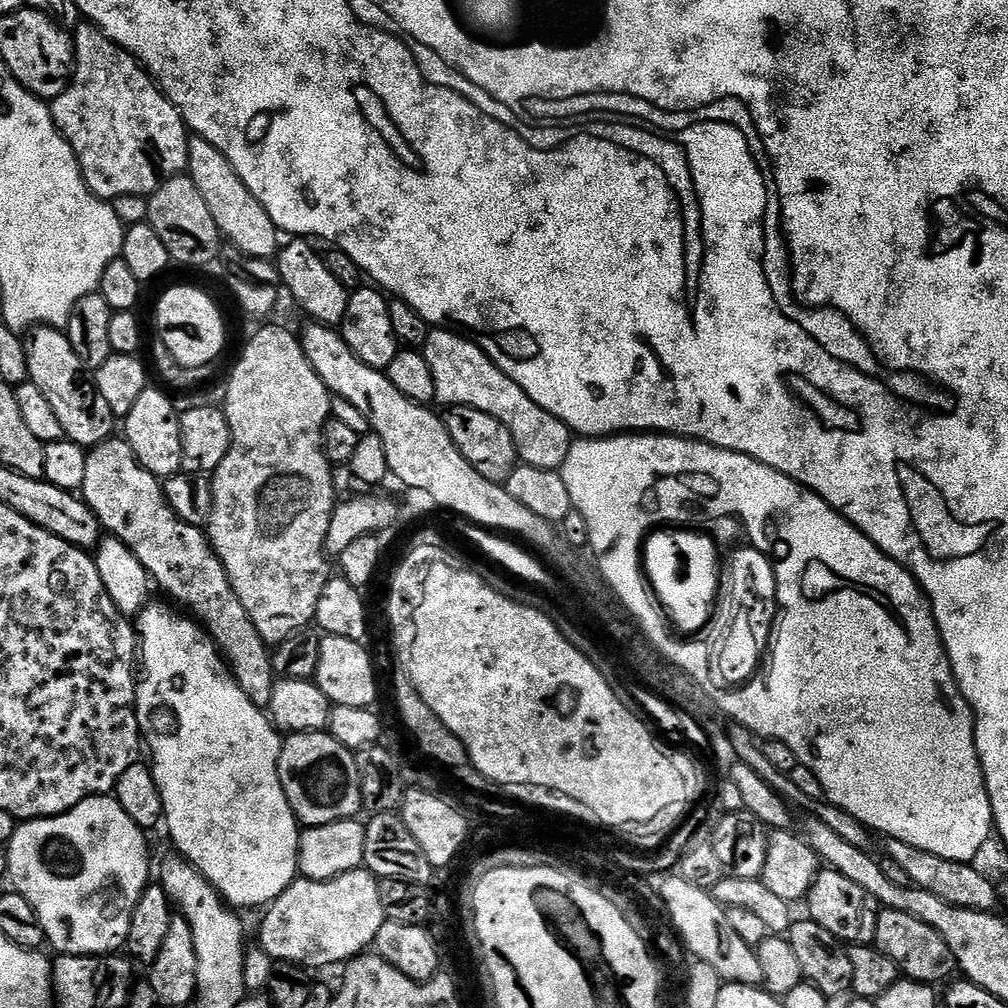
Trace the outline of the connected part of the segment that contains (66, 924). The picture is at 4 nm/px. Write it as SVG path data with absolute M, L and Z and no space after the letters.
M111 795L88 796L78 806L74 806L69 812L64 812L60 816L45 816L42 820L29 820L21 823L11 840L8 841L8 853L10 854L10 870L7 879L12 880L11 887L34 906L34 914L38 914L38 922L42 922L45 941L49 945L53 944L57 953L66 956L106 956L116 954L127 945L128 935L130 934L130 918L134 914L134 906L138 906L138 898L142 898L145 888L149 887L148 880L148 840L145 829L128 817L120 808Z

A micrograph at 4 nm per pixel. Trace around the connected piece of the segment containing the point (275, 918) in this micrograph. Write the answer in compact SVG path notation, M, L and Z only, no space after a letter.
M363 866L329 880L297 878L264 914L258 947L274 962L298 964L305 970L343 965L367 953L385 921L380 880Z

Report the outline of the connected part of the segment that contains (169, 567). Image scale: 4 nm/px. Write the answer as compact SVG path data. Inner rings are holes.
M123 438L103 440L83 457L82 460L82 499L90 506L90 510L100 520L100 527L105 533L117 536L142 562L149 577L154 581L155 587L169 592L177 605L185 604L191 615L202 625L205 632L211 636L221 656L224 657L236 684L262 710L267 709L272 697L274 673L272 671L272 657L269 645L258 634L246 606L236 597L232 589L230 578L218 558L218 554L208 541L205 529L195 524L187 524L168 504L164 497L161 481L150 470L146 470L136 460L134 450L128 441Z

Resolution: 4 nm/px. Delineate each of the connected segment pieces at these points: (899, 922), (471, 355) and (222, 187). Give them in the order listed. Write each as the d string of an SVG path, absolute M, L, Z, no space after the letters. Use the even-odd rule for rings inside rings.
M881 907L874 946L886 954L886 958L893 960L907 979L920 984L939 985L939 980L947 981L952 968L954 972L957 967L950 946L946 946L946 938L942 938L934 926L926 926L922 918L914 918L914 914L906 914L902 910Z
M436 326L429 331L422 351L430 366L430 374L434 374L437 405L473 408L482 410L482 414L490 414L490 418L498 418L498 422L502 422L502 426L510 430L510 438L514 438L516 455L523 463L538 466L542 470L559 470L564 465L566 454L574 439L572 429L566 427L558 418L554 418L554 414L542 410L542 406L538 406L538 402L534 402L534 398L530 398L530 394L526 394L526 390L522 390L522 386L514 382L514 378L507 376L471 338L461 336L460 333L453 332L447 327Z
M189 135L186 174L194 182L194 186L198 186L198 191L206 201L206 207L210 209L210 218L214 218L221 237L231 247L246 256L263 260L272 260L277 255L282 244L281 233L270 218L270 214L266 214L266 210L258 202L258 198L250 194L246 182L238 178L234 166L230 166L226 154L222 154L218 146L210 146L210 142L206 142L206 138L201 136Z

